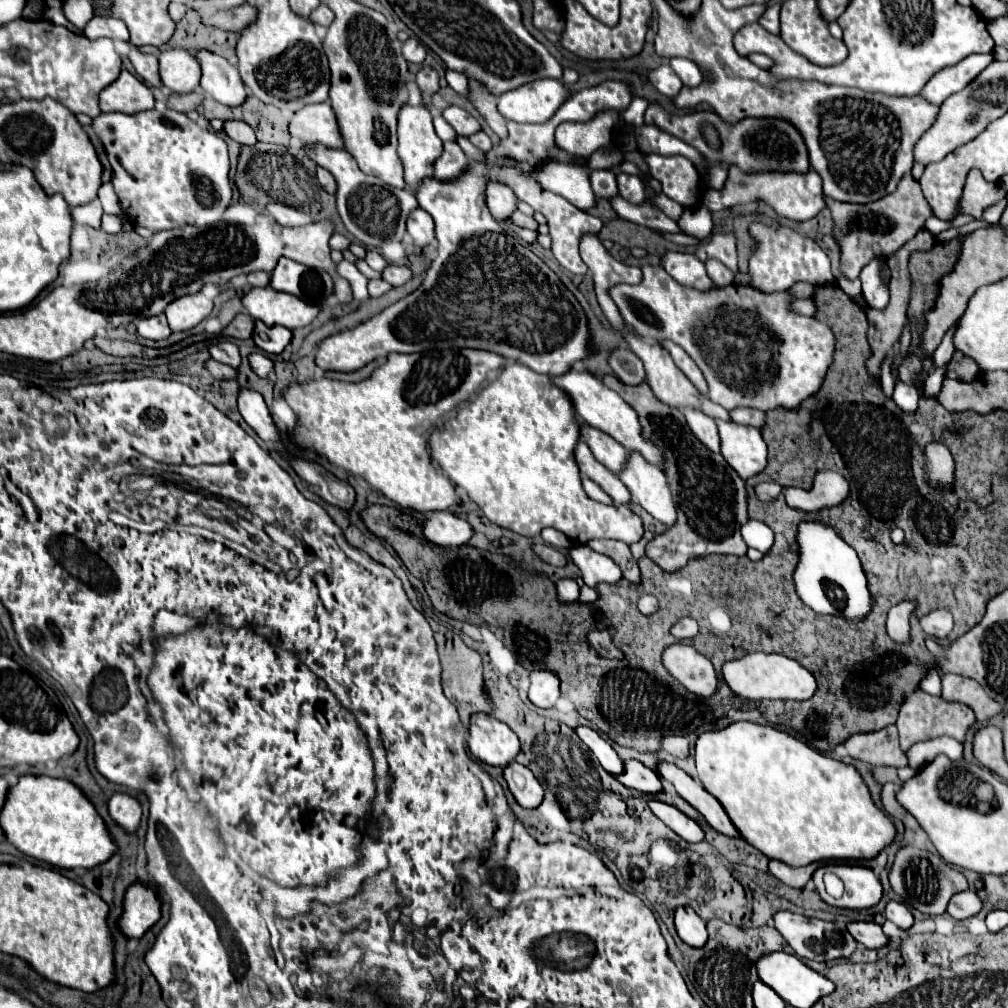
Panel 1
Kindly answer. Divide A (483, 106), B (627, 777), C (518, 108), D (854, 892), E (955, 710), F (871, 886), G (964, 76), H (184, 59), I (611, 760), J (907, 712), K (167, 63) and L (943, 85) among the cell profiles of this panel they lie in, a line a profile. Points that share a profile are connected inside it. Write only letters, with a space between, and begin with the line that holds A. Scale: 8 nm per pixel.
A
B
C
D F
E J
G L
H K
I

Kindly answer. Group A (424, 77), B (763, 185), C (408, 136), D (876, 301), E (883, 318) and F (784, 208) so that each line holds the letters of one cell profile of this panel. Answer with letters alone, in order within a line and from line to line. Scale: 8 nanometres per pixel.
A
B F
C
D
E

